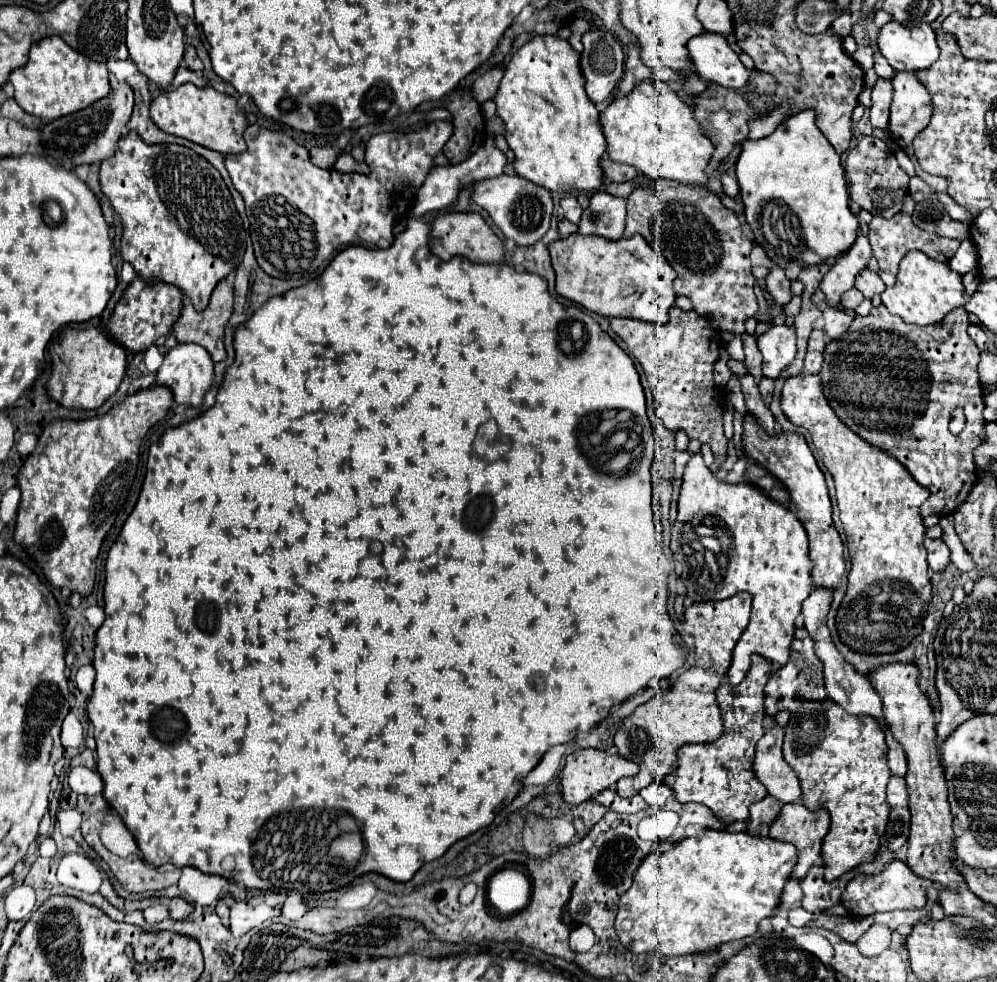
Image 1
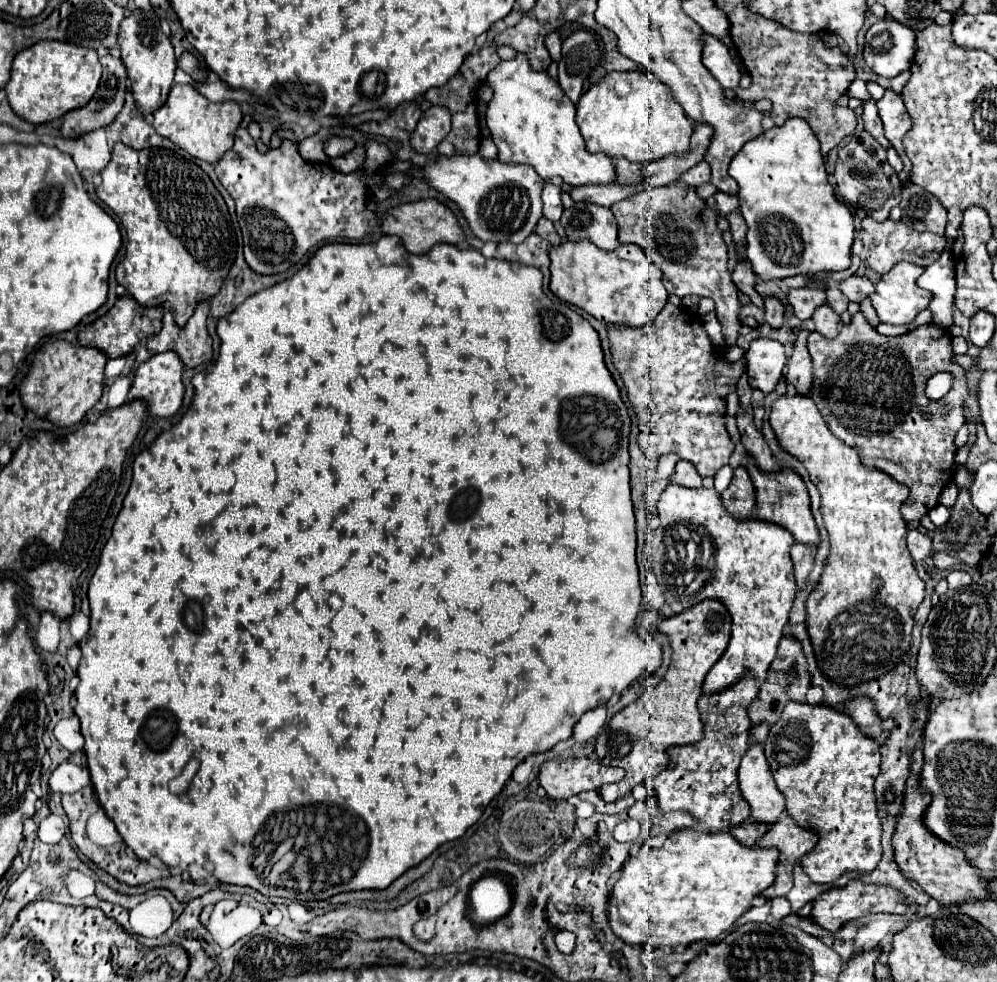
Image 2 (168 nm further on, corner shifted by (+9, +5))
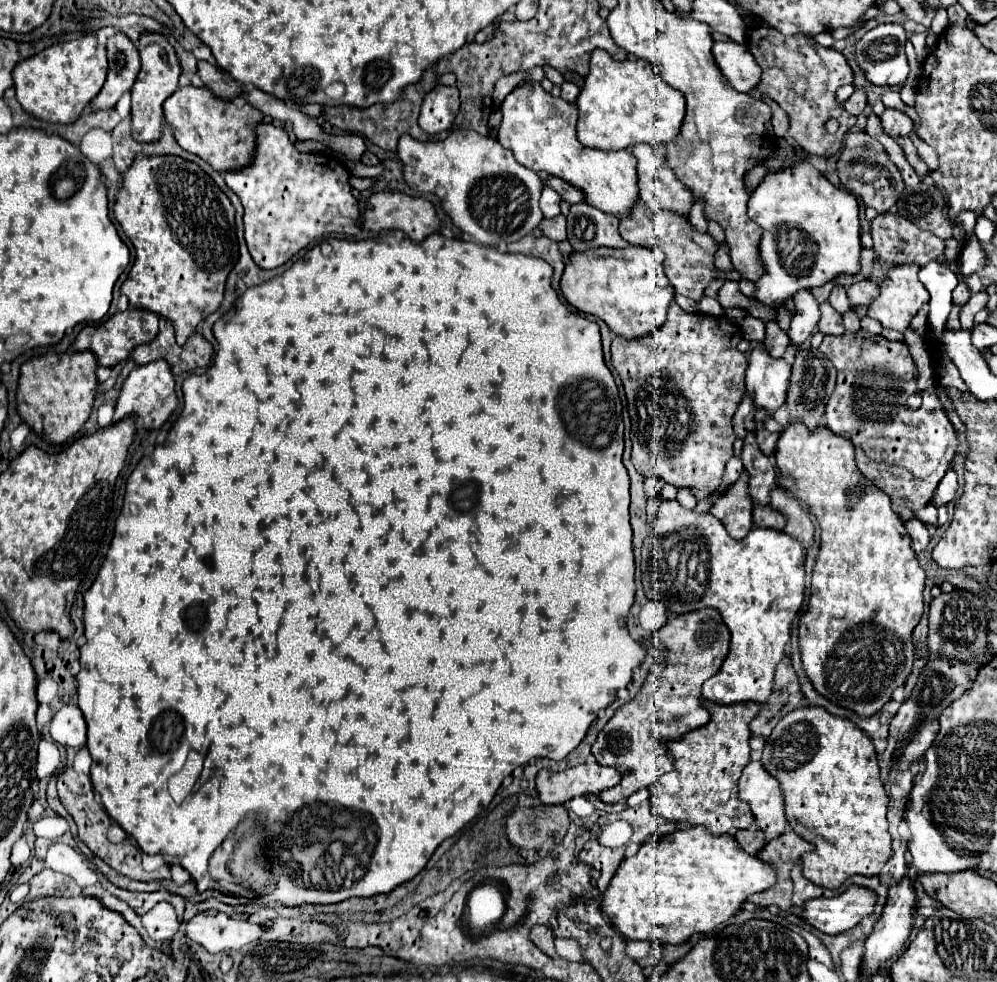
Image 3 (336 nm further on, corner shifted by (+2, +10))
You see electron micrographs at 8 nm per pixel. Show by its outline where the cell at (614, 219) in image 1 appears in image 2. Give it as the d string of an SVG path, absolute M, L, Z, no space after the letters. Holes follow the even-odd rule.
M577 202L563 212L561 224L571 242L591 240L603 250L615 250L619 246L617 222L609 208Z

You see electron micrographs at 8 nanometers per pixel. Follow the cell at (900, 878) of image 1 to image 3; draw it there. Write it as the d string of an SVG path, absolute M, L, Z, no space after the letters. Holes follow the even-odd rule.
M850 885L842 895L836 897L816 897L804 903L802 919L808 921L812 927L836 935L852 929L864 917L872 915L878 903L878 893L868 887Z

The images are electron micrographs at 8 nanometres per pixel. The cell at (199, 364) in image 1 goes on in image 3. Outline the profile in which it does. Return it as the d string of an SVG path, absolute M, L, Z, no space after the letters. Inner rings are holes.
M156 359L150 361L146 365L136 367L128 379L122 385L122 393L116 401L116 415L114 421L120 421L128 415L140 417L146 429L158 429L170 415L172 411L178 407L178 397L176 397L176 381L174 381L174 373L168 361Z

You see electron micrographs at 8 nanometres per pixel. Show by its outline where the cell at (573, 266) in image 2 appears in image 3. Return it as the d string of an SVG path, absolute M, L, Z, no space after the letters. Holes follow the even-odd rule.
M628 245L624 249L596 247L584 253L574 251L566 261L566 269L560 279L560 289L566 301L578 311L600 317L610 327L610 331L614 331L616 335L622 335L626 339L636 339L636 337L642 337L658 329L666 321L668 305L674 301L674 289L668 277L664 275L662 261L664 261L664 255L658 249L648 249L640 245Z

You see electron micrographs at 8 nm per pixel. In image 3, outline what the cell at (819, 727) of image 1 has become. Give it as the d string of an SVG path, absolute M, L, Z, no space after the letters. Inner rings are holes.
M798 707L784 715L766 739L762 753L764 767L782 783L786 819L792 829L814 845L814 851L802 857L802 873L816 885L836 889L850 875L878 875L892 857L892 837L886 821L888 795L880 779L878 755L872 739L850 719L828 713L824 707Z

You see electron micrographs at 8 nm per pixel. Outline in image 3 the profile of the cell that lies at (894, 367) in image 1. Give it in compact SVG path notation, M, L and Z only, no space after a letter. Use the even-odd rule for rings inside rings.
M860 329L856 333L846 331L840 337L824 335L820 351L832 361L832 365L838 371L836 389L828 399L824 413L828 429L854 443L856 463L860 471L874 483L878 483L878 487L890 495L896 507L906 507L910 511L924 509L930 503L940 479L950 469L958 445L956 429L940 403L938 387L930 387L924 391L918 389L918 369L904 341L888 341L882 335L870 335L864 329ZM914 393L918 393L924 399L920 409L910 409L906 405L906 399Z

